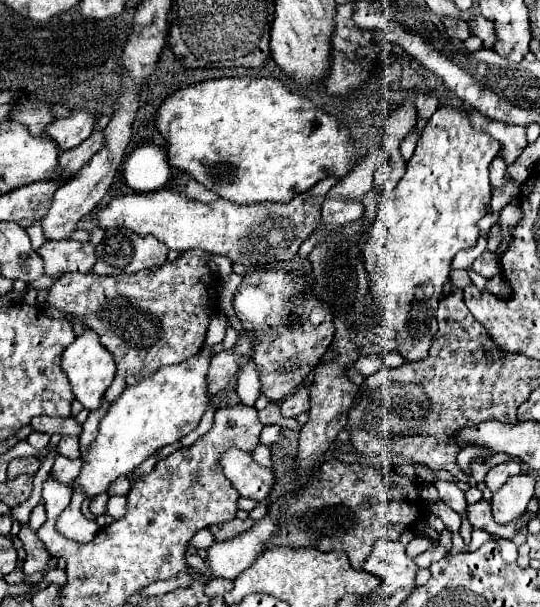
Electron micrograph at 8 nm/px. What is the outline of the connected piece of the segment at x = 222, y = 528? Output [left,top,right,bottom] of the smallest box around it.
[209,517,255,541]

